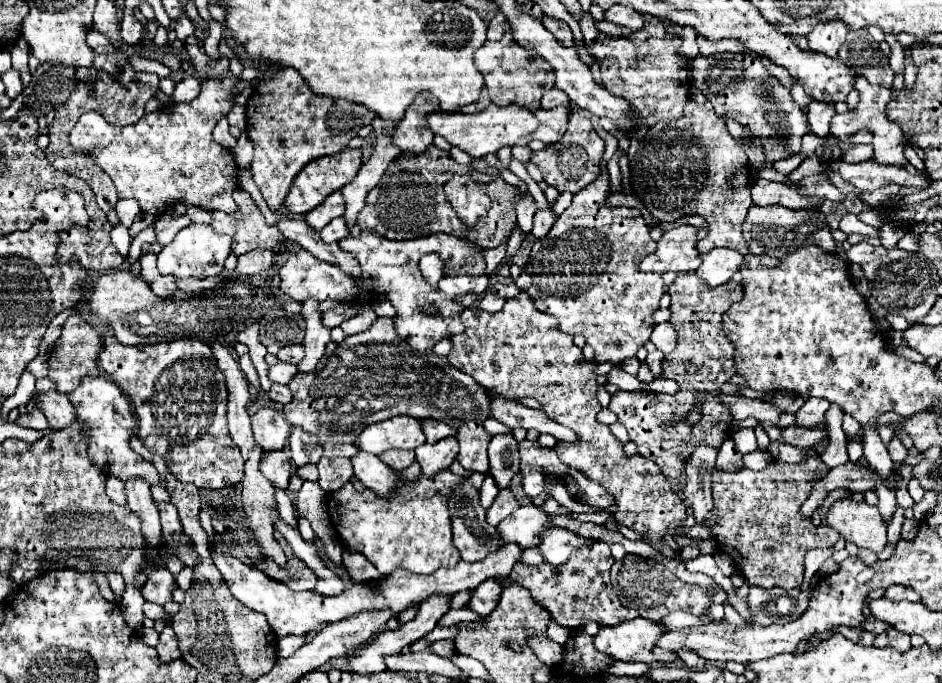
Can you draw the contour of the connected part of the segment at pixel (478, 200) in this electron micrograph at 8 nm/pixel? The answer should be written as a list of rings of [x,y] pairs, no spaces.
[[[472,173],[454,175],[444,185],[444,193],[468,229],[474,227],[480,217],[488,215],[490,197],[486,195],[486,183],[474,181]]]

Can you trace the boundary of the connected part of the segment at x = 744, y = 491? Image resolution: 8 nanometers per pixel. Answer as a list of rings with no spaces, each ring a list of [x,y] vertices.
[[[808,449],[808,459],[802,463],[786,463],[774,459],[766,469],[762,471],[750,471],[742,469],[738,471],[738,479],[732,483],[714,483],[712,485],[712,497],[714,497],[714,509],[708,513],[708,519],[704,521],[704,527],[710,529],[712,537],[718,541],[724,553],[728,553],[736,563],[742,559],[742,565],[738,565],[740,573],[750,585],[758,587],[784,587],[784,589],[796,589],[800,587],[804,579],[804,555],[810,549],[826,549],[832,547],[838,541],[838,532],[829,526],[815,527],[812,519],[806,519],[800,515],[800,507],[808,499],[814,483],[830,471],[826,463],[818,457],[814,449]]]

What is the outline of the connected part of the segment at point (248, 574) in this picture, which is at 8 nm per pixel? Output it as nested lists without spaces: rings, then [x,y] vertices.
[[[508,543],[500,551],[490,553],[486,559],[476,561],[476,563],[458,561],[454,567],[438,569],[430,575],[414,575],[410,571],[398,569],[398,571],[392,571],[390,575],[382,575],[382,587],[362,587],[362,583],[352,583],[348,589],[342,591],[342,595],[334,595],[334,597],[330,597],[330,595],[324,597],[324,595],[318,595],[316,591],[292,591],[282,581],[270,579],[260,569],[250,567],[230,555],[212,553],[212,559],[214,559],[214,565],[218,567],[218,571],[222,573],[224,581],[228,583],[232,595],[240,603],[244,603],[246,607],[250,607],[258,613],[264,613],[272,631],[276,633],[276,637],[284,637],[284,635],[304,635],[308,631],[318,631],[320,625],[324,625],[324,623],[348,619],[348,617],[354,617],[354,615],[358,615],[362,611],[370,611],[370,609],[390,607],[390,611],[400,613],[400,611],[410,609],[416,603],[422,603],[430,595],[454,595],[458,591],[474,589],[484,579],[504,579],[510,575],[514,563],[520,561],[522,553],[524,553],[522,547],[518,547],[516,543]]]

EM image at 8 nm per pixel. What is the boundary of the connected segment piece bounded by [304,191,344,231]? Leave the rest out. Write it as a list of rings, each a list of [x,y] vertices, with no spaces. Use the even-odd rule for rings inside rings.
[[[336,191],[336,193],[332,193],[332,195],[322,203],[322,205],[318,205],[314,211],[306,213],[306,215],[304,215],[304,221],[306,221],[312,229],[320,231],[320,229],[326,227],[332,219],[340,217],[342,211],[344,211],[342,195]]]

